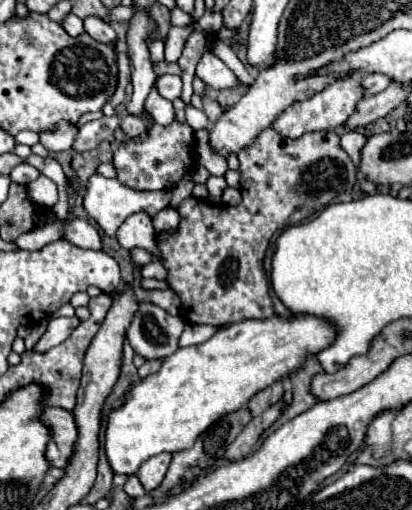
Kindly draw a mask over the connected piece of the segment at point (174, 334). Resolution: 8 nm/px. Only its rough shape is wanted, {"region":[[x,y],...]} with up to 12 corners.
{"region":[[140,303],[126,337],[140,357],[178,351],[186,321]]}

